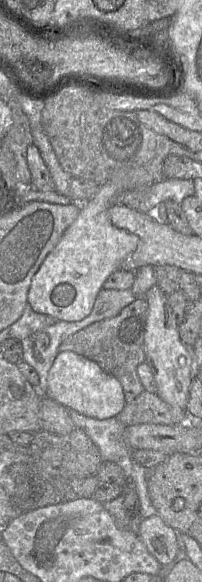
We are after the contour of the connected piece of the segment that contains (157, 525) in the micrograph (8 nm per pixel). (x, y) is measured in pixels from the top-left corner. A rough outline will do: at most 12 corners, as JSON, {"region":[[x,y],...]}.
{"region":[[160,516],[142,519],[138,535],[162,566],[176,559],[179,534]]}

